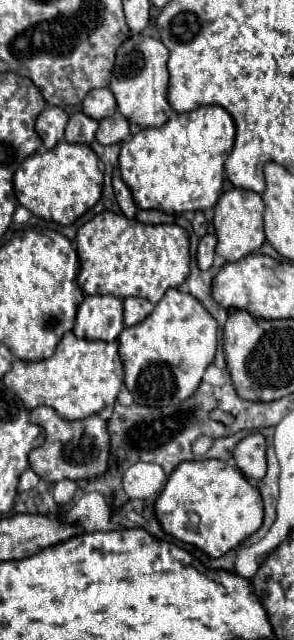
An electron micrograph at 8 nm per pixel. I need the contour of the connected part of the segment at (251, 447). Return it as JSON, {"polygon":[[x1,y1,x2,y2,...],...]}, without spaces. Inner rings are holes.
{"polygon":[[251,433,237,443,235,461,247,479,255,479,255,481,263,479,267,471,265,447,267,447,267,441,261,433]]}

